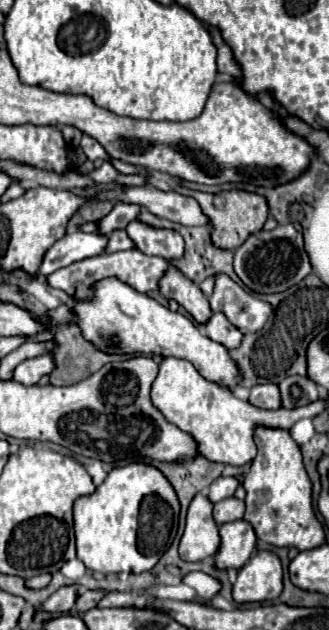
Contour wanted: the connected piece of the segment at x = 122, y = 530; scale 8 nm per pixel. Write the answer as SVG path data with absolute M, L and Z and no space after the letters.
M148 463L114 467L94 493L74 501L74 535L78 559L100 573L144 573L150 571L178 531L180 501L160 469Z

